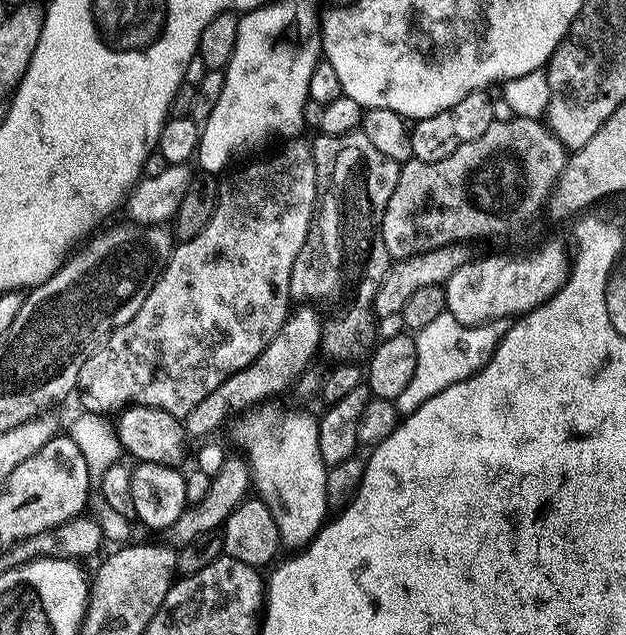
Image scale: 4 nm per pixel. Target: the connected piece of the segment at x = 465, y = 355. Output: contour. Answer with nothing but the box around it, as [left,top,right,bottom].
[394,311,513,415]

